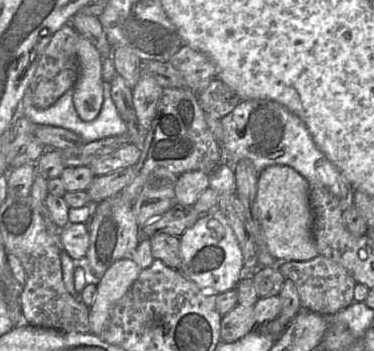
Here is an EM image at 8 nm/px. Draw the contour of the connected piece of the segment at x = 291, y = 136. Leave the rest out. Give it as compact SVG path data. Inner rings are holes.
M266 99L246 100L221 121L221 164L234 167L241 159L248 159L258 174L272 165L286 165L305 177L309 184L328 188L339 200L343 212L354 205L354 189L351 183L315 145L305 123L285 106Z

